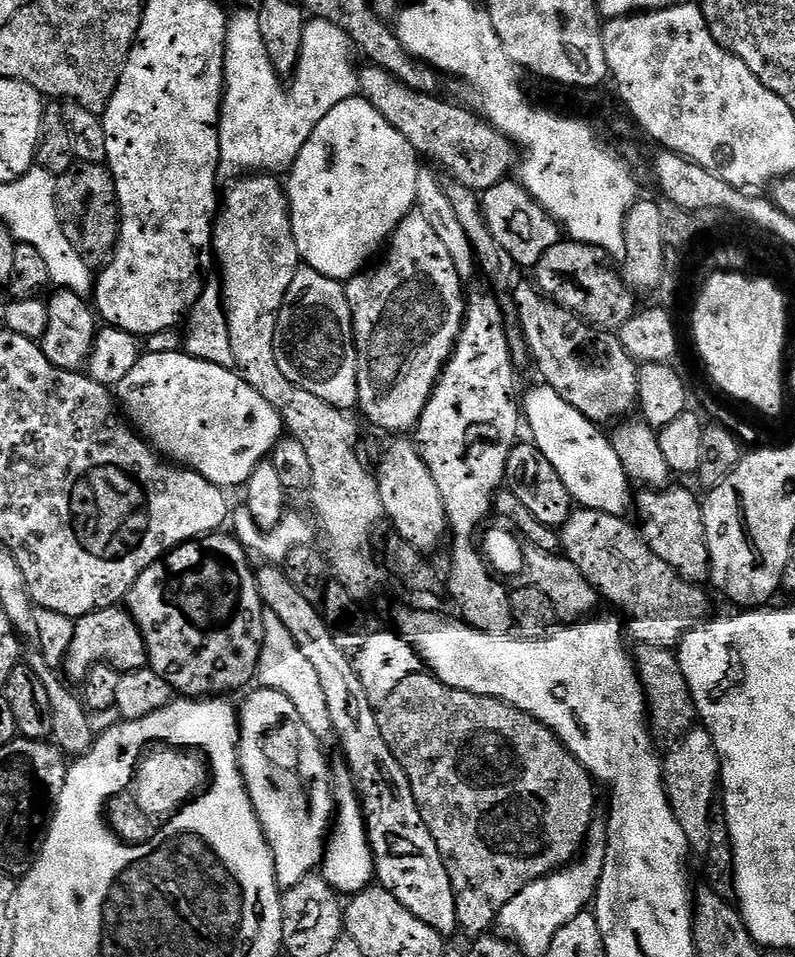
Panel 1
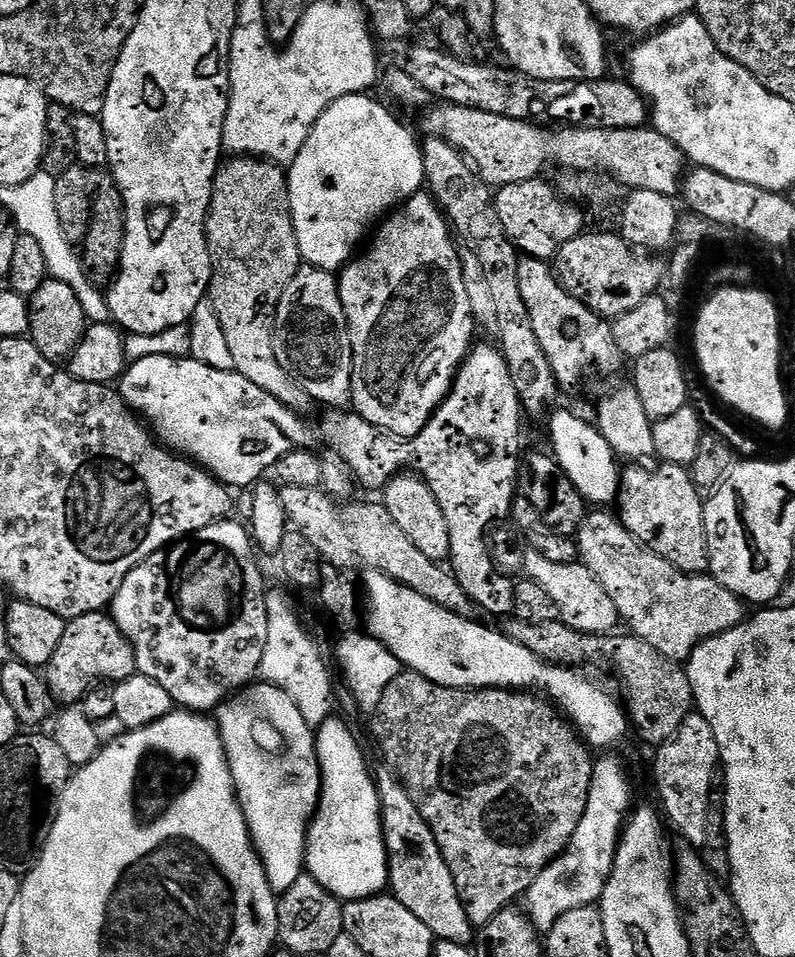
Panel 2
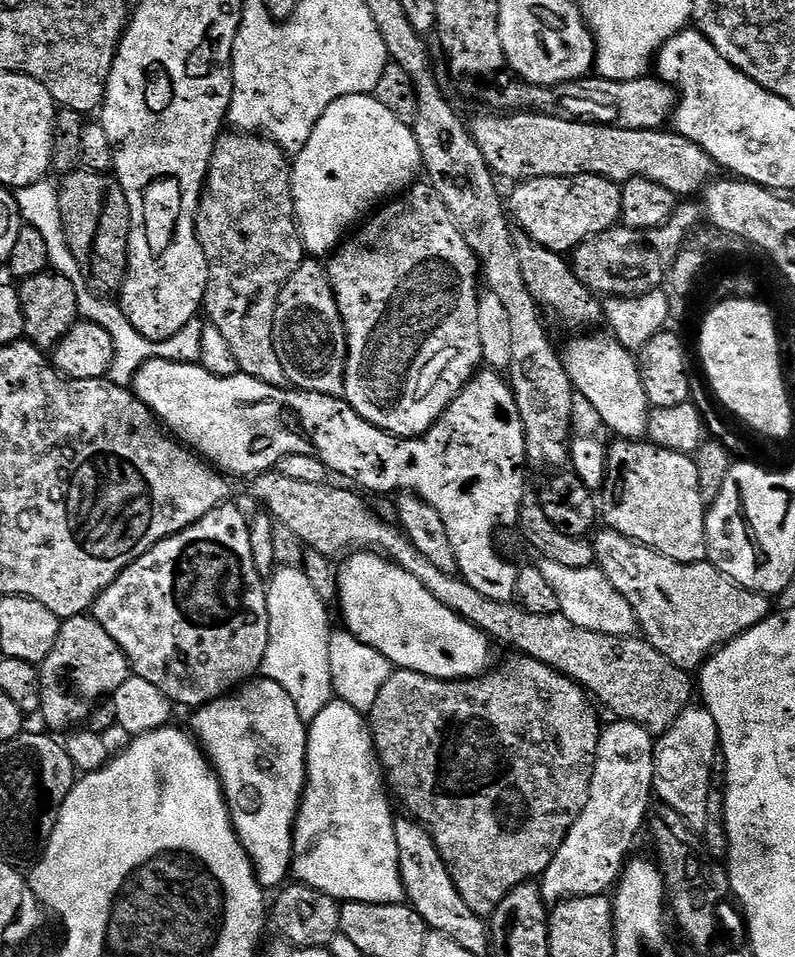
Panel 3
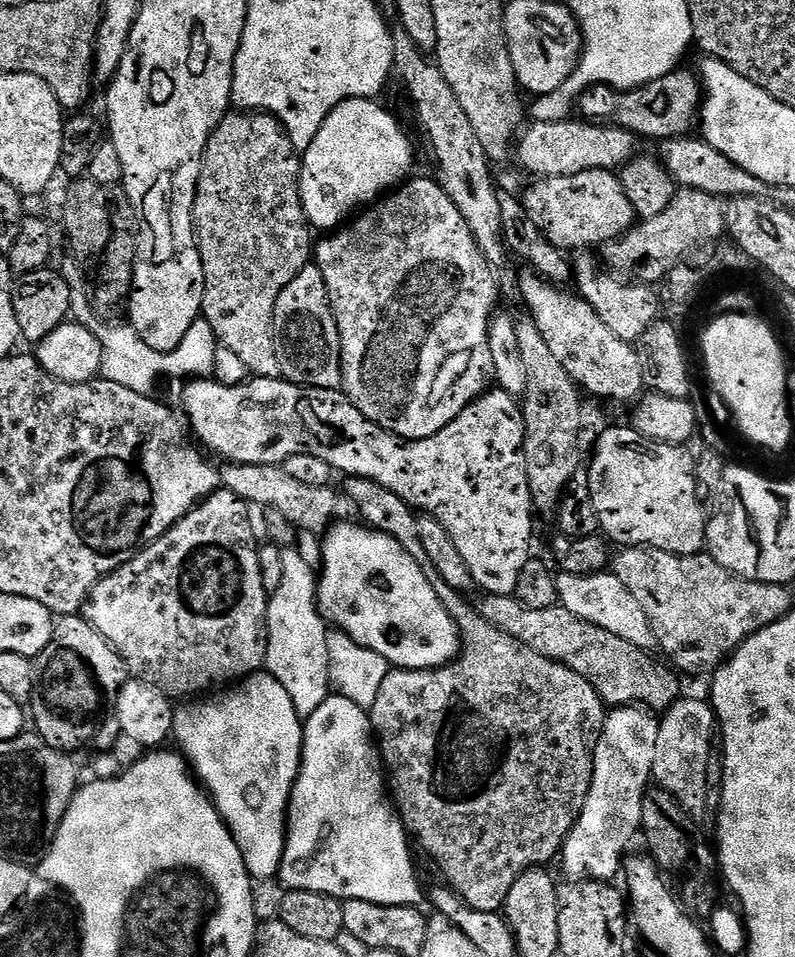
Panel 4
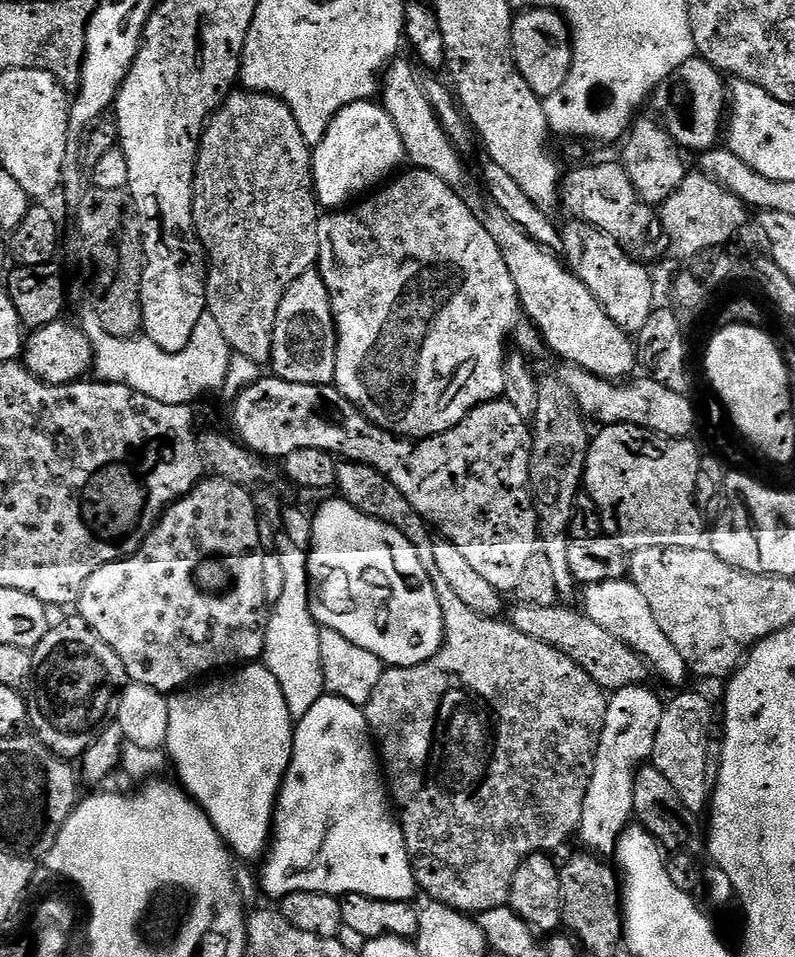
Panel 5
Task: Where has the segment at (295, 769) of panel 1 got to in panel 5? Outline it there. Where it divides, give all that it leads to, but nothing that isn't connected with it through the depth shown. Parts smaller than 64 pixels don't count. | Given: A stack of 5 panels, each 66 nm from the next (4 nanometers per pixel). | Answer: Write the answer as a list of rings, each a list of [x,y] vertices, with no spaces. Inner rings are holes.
[[[263,663],[237,667],[225,676],[228,676],[225,680],[201,683],[168,696],[170,730],[166,752],[171,763],[176,763],[176,772],[180,775],[178,780],[184,791],[199,804],[200,811],[208,815],[233,857],[240,862],[259,861],[270,847],[276,800],[280,797],[280,787],[292,761],[294,721],[286,706],[286,698],[282,698],[278,678],[274,678]]]

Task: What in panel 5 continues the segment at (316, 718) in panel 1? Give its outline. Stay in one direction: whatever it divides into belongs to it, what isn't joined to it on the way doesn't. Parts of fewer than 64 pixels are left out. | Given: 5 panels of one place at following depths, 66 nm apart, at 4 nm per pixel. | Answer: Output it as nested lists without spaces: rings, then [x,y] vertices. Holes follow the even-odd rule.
[[[283,535],[277,540],[274,552],[280,557],[286,579],[282,598],[271,605],[268,614],[262,663],[270,670],[270,674],[274,674],[274,678],[278,678],[278,686],[282,686],[282,698],[286,698],[286,706],[293,721],[297,721],[306,718],[306,714],[310,714],[310,706],[314,706],[314,702],[318,702],[326,694],[322,650],[318,647],[321,627],[316,623],[310,606],[307,552],[298,550],[298,546],[294,546],[294,542]]]

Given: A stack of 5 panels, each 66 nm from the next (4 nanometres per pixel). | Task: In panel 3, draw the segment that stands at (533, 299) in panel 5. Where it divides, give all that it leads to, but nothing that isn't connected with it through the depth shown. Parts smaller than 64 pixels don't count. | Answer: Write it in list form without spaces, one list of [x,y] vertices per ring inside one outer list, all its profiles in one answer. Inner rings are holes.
[[[580,334],[569,342],[565,348],[562,348],[562,359],[564,369],[570,378],[573,389],[577,393],[584,395],[584,400],[590,407],[596,411],[596,416],[609,428],[613,437],[622,440],[642,440],[648,435],[648,414],[650,405],[648,395],[642,382],[640,365],[637,357],[631,351],[625,349],[611,335],[592,336],[596,334]]]

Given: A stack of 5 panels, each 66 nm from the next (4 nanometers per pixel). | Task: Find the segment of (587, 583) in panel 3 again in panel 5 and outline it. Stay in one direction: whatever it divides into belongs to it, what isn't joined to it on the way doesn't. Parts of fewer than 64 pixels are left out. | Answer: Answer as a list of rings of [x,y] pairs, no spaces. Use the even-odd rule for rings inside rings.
[[[631,579],[589,584],[583,592],[584,600],[588,603],[586,614],[589,618],[598,622],[602,630],[610,630],[614,638],[626,642],[626,646],[636,651],[655,675],[657,672],[668,684],[684,684],[690,679],[688,663],[684,661],[682,654],[678,654],[670,638],[662,634],[662,626],[658,626],[657,620],[654,619],[654,610],[650,610],[650,602],[646,602],[642,590],[638,590],[638,586],[633,584]]]

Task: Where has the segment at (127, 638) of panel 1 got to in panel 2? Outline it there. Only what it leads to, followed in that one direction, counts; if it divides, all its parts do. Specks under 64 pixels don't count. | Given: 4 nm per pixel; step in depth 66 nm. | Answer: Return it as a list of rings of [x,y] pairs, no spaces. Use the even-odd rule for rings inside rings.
[[[107,611],[82,614],[64,625],[62,642],[54,650],[54,658],[46,665],[48,689],[53,701],[64,706],[76,706],[85,694],[101,682],[119,682],[137,675],[134,646],[122,634],[122,630],[112,621]]]

